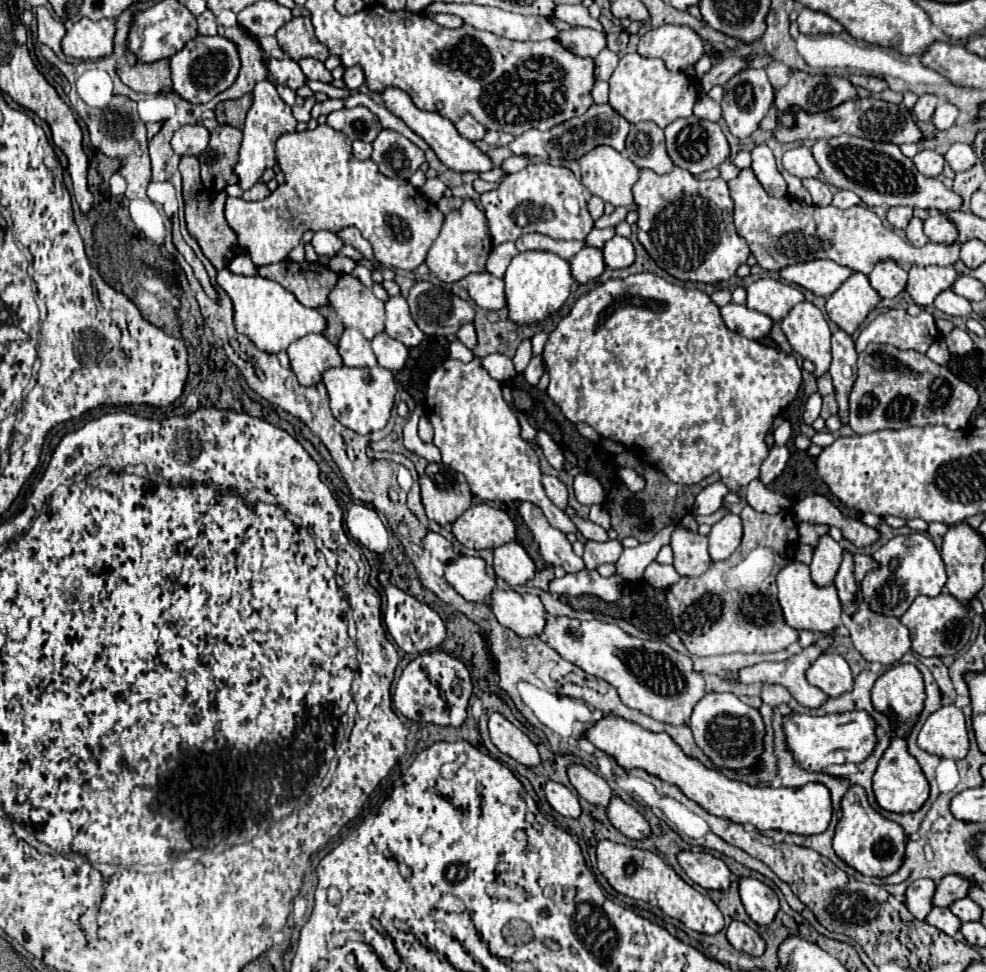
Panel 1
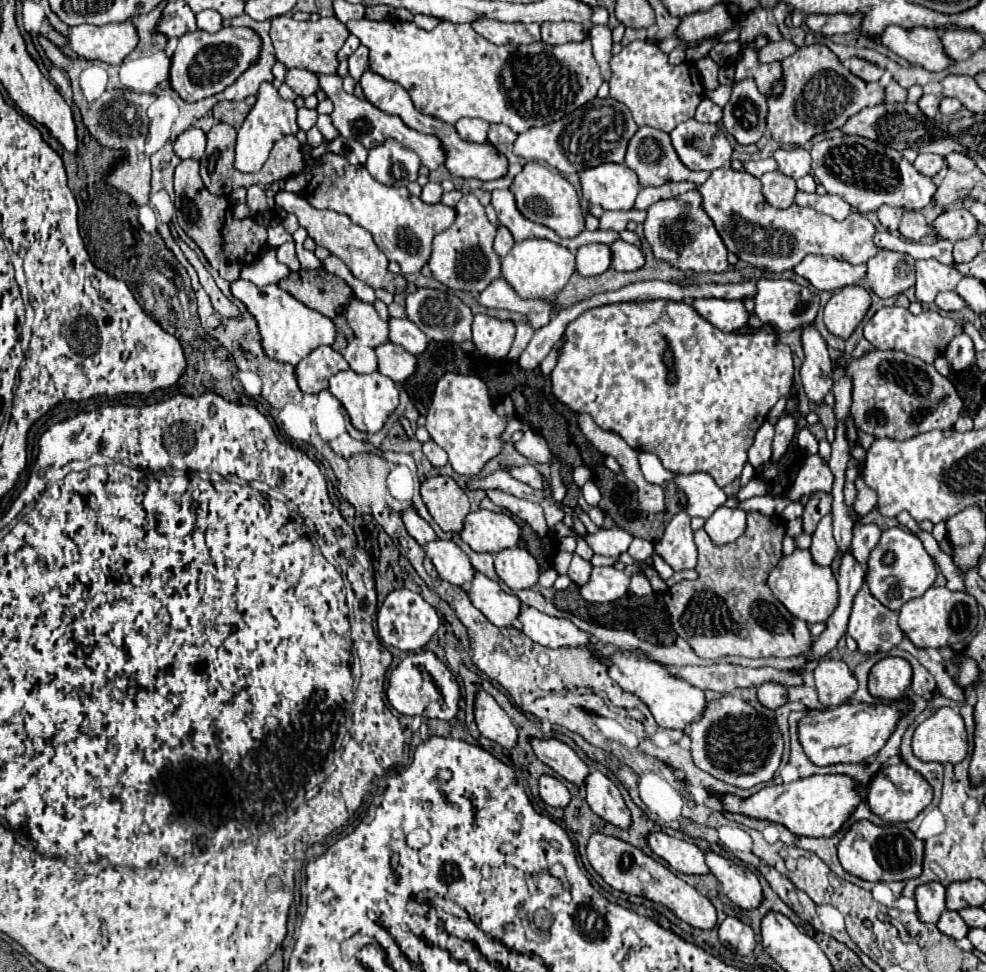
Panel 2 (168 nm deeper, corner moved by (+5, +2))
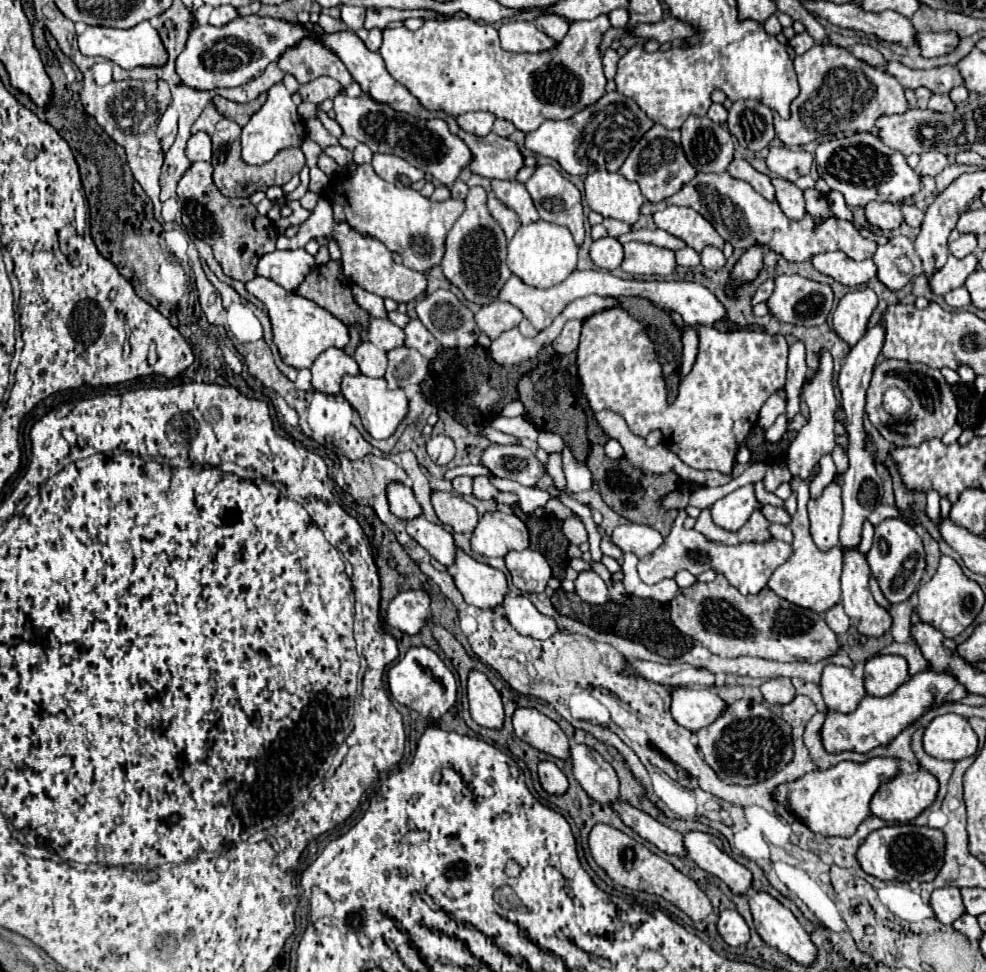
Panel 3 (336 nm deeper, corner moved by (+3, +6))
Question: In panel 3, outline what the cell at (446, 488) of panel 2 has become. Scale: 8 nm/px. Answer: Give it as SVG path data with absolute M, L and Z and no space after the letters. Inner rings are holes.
M436 491L432 493L432 505L434 505L438 519L444 525L450 525L456 533L470 535L478 525L480 515L474 509L474 505L470 505L464 497L458 497L454 493Z

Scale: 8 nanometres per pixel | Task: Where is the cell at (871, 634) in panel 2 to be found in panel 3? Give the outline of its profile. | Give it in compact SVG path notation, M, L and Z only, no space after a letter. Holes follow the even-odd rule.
M858 547L844 549L844 567L842 567L842 605L846 609L846 615L850 617L852 625L858 629L860 635L866 637L880 637L884 631L892 627L892 617L886 609L882 609L870 589L868 589L868 579L870 579L870 567L866 561L866 555L860 553Z

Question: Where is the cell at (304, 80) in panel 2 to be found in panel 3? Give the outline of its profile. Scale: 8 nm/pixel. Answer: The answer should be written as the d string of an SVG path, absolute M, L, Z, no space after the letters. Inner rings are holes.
M320 77L320 79L314 79L312 83L302 85L298 93L304 101L310 101L314 105L322 105L322 101L334 99L338 93L344 93L344 87L330 77Z

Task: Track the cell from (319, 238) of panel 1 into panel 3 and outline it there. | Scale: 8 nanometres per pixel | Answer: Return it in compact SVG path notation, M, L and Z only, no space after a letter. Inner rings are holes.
M306 249L272 251L260 259L256 271L258 275L282 285L286 291L296 291L314 265L316 261L310 253L306 253Z

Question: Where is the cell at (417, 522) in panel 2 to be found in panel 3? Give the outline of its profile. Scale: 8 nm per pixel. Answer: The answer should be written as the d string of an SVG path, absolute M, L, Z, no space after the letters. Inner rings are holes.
M392 481L386 487L386 497L390 503L390 511L400 519L412 519L412 515L422 515L422 507L414 499L410 487L402 485L400 481Z

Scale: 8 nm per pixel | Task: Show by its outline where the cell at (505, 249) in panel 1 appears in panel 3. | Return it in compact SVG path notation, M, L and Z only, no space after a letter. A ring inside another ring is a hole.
M488 189L488 209L490 209L492 217L494 217L494 219L500 223L500 227L504 229L506 239L510 241L512 235L516 233L516 229L520 227L520 219L518 219L518 215L516 215L516 211L510 209L510 207L506 207L506 205L494 195L492 189Z

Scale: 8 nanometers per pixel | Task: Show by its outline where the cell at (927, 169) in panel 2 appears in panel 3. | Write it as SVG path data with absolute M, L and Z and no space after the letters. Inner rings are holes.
M924 153L920 155L920 163L918 163L918 169L922 175L932 175L936 177L944 167L948 165L948 159L944 153Z

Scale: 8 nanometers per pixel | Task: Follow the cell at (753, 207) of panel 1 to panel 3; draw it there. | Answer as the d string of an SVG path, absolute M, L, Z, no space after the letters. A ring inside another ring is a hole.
M726 171L724 173L696 173L696 177L684 185L682 191L678 191L672 199L666 199L664 203L644 203L642 213L656 213L664 209L666 205L686 205L698 211L704 219L708 219L714 229L720 233L720 237L736 249L748 249L752 243L764 243L764 247L780 253L784 259L792 263L802 263L818 253L824 251L844 251L850 259L862 261L874 255L876 243L862 237L860 231L850 223L836 217L826 219L820 227L814 227L810 215L806 215L802 221L790 221L782 209L776 203L766 201L760 193L752 189L750 183L732 179Z

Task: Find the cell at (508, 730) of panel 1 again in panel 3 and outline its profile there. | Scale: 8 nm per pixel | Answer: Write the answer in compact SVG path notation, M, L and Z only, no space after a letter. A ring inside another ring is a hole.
M470 669L466 693L470 701L472 719L482 727L500 729L504 723L504 709L502 709L500 693L494 689L490 679L482 671Z

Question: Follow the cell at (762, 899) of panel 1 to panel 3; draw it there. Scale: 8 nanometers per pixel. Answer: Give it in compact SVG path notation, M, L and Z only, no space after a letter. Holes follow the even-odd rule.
M688 831L684 833L684 849L700 869L722 879L732 893L746 893L750 889L752 873L724 851L722 841L716 835Z

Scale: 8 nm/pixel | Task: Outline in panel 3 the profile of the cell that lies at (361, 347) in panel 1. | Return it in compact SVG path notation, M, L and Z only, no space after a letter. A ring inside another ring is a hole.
M362 343L354 353L354 361L358 363L362 375L384 377L384 373L386 373L386 363L388 363L386 353L380 351L372 343Z

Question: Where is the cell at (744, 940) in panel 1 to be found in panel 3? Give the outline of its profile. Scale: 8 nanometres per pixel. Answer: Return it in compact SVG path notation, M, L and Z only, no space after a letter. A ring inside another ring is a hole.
M726 909L726 911L720 913L720 917L718 917L718 933L732 947L746 945L748 939L750 939L750 931L748 931L746 921L734 909Z

